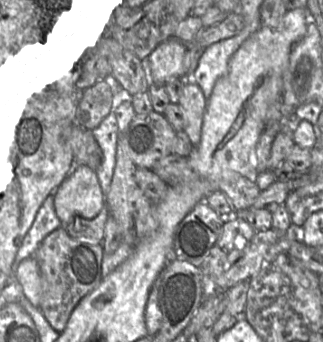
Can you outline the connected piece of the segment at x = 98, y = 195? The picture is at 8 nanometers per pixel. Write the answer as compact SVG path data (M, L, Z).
M73 162L61 182L50 191L54 211L60 221L75 216L94 218L105 207L105 195L96 172Z

